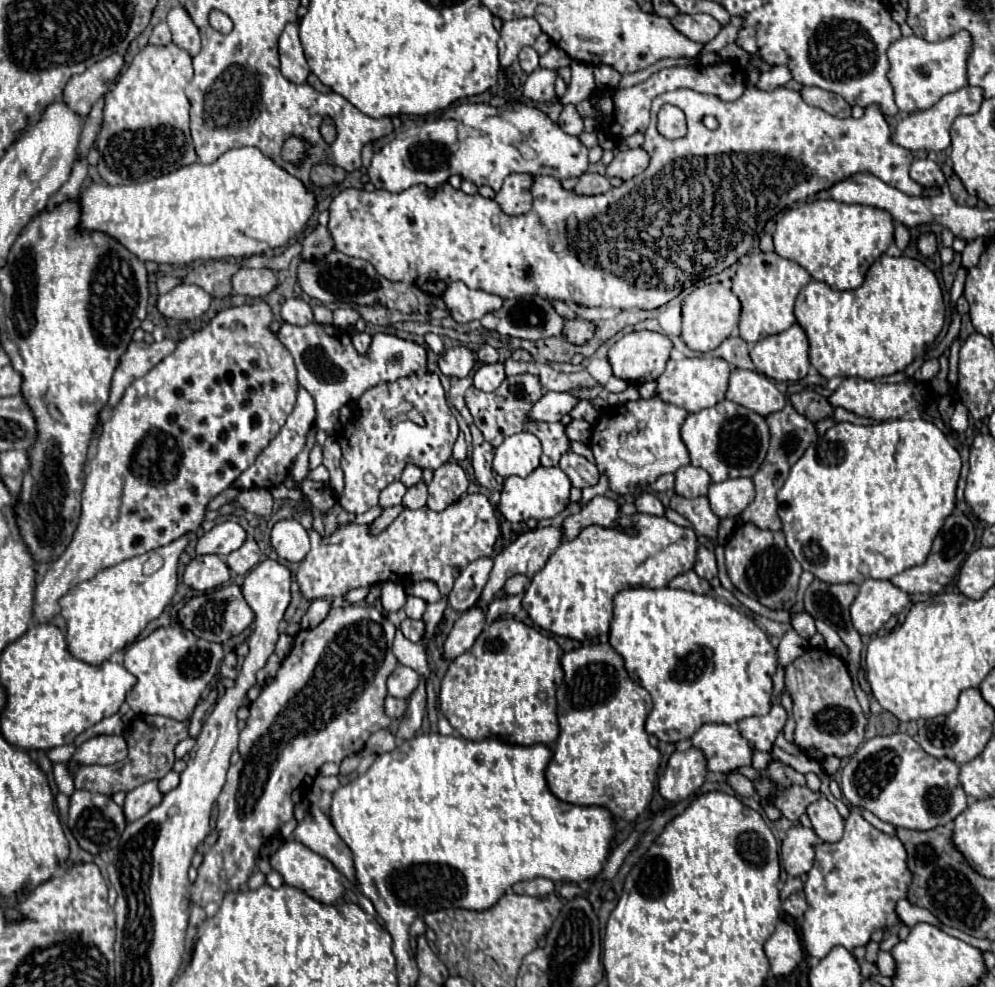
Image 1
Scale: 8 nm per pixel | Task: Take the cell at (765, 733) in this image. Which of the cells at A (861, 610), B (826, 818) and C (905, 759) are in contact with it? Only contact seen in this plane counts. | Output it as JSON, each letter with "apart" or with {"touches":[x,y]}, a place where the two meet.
{"A":"apart","B":"apart","C":"apart"}

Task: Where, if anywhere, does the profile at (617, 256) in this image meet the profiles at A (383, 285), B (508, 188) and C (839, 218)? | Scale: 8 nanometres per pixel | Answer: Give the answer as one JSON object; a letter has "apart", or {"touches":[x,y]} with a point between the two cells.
{"A":{"touches":[375,269]},"B":{"touches":[519,213]},"C":{"touches":[795,205]}}

